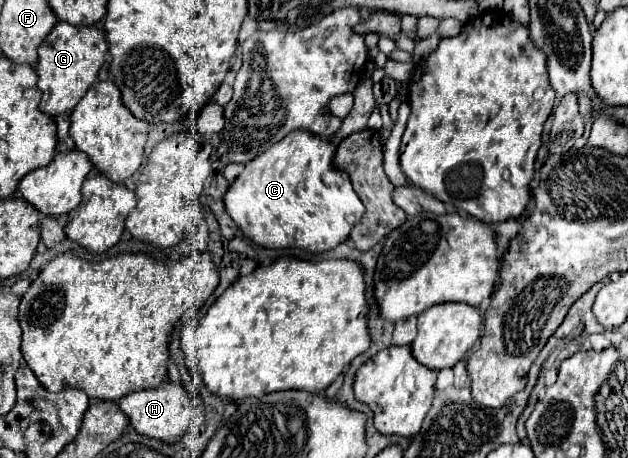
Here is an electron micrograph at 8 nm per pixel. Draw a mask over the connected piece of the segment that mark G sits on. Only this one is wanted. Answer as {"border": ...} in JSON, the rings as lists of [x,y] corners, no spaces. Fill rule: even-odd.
{"border":[[[59,21],[39,47],[39,63],[35,65],[39,77],[37,85],[43,93],[39,109],[49,117],[73,111],[77,101],[95,83],[97,73],[105,61],[105,55],[107,41],[101,31],[97,31],[95,27],[73,27],[69,23]]]}

